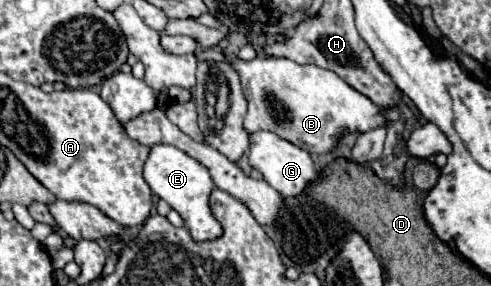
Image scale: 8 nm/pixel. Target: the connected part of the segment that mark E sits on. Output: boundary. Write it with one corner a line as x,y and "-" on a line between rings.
157,144
151,148
151,154
145,162
143,176
145,176
145,182
149,184
149,188
153,190
153,194
157,194
175,212
179,212
179,216
185,220
185,226
189,228
193,240
205,242
205,240
215,240
217,236
221,236
223,228
221,228
219,220
213,216
211,204
209,204
209,196
211,196
215,184
211,180
209,170
201,162
197,162
195,158
191,158
189,154
185,154
183,150
179,150
175,146

